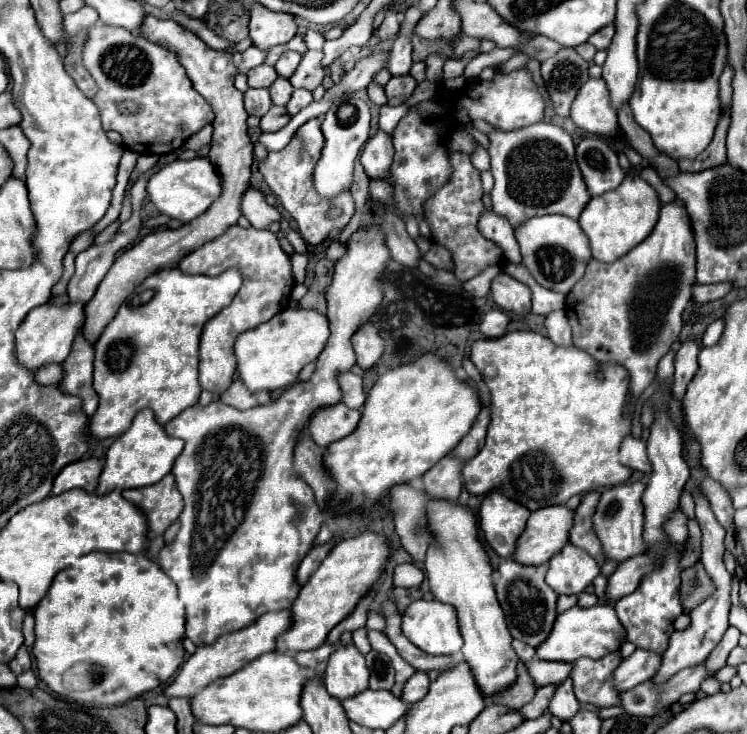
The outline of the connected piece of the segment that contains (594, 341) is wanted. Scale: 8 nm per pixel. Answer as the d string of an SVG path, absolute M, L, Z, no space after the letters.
M674 200L662 206L658 224L652 234L632 248L628 254L618 258L616 262L598 262L590 260L586 268L586 276L572 288L566 296L566 316L572 326L572 342L582 348L598 362L612 360L628 368L632 376L632 396L640 396L644 388L652 384L656 378L658 360L670 350L672 342L680 334L680 314L688 308L692 300L692 286L696 282L696 244L690 228L690 220L686 208Z

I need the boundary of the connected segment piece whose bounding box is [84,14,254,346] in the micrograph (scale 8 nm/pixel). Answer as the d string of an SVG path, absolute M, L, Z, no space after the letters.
M152 14L146 16L146 24L142 26L142 34L152 40L158 42L160 46L174 50L178 54L180 64L186 68L194 88L210 102L216 120L214 120L214 136L210 142L210 160L212 164L216 164L220 176L222 176L222 186L224 192L222 196L196 220L182 224L180 228L158 228L154 232L150 232L148 236L144 236L138 244L134 244L132 248L124 250L112 264L112 268L108 270L108 274L104 276L104 280L100 282L94 298L86 304L86 324L84 324L84 338L88 344L96 344L98 336L104 332L104 328L108 326L108 322L116 316L120 304L132 294L132 290L146 280L148 276L152 276L154 272L162 270L162 268L176 268L178 262L190 254L192 250L200 248L202 244L218 238L222 232L226 232L226 228L230 228L232 224L236 224L236 220L242 216L242 198L246 194L246 190L250 188L250 166L254 162L254 146L248 138L248 126L246 126L246 110L244 110L244 100L242 94L234 88L234 76L238 74L238 68L232 62L232 54L228 52L218 52L212 50L208 44L204 44L194 32L182 28L178 22L174 20L158 20Z

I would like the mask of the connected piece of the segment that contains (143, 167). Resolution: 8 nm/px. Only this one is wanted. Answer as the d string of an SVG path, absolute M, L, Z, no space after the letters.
M141 154L130 176L130 182L135 183L141 174L151 169L157 163L159 158L160 156L156 154Z

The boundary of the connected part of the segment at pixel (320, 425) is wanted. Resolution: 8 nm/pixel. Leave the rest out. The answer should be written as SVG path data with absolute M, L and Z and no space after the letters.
M340 402L336 406L328 406L314 412L308 424L308 432L320 448L328 448L332 442L338 442L348 434L352 434L358 422L360 422L360 412L350 410Z

